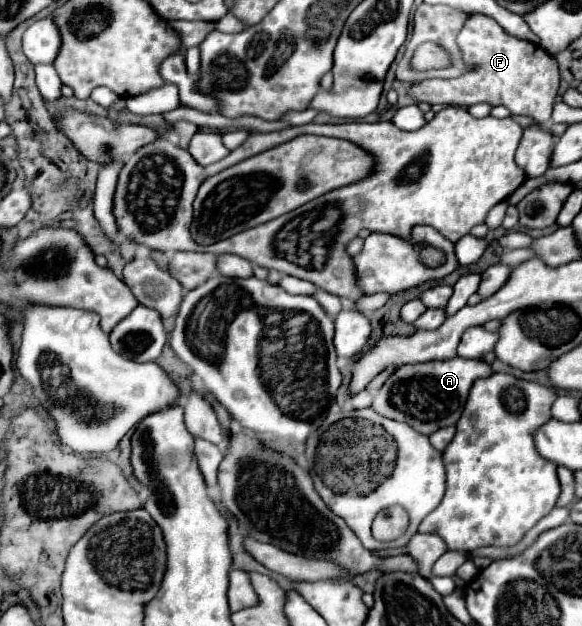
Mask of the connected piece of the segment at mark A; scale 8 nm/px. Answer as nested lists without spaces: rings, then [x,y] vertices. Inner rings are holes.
[[[462,357],[400,367],[382,385],[382,389],[378,391],[378,395],[372,403],[372,409],[384,417],[408,423],[422,435],[430,435],[442,427],[456,425],[456,421],[462,415],[464,403],[468,399],[470,387],[474,385],[476,379],[488,377],[490,373],[494,373],[494,371],[488,363],[484,363],[480,359],[472,361],[472,359],[462,359]],[[426,381],[428,381],[428,389],[426,389]]]

